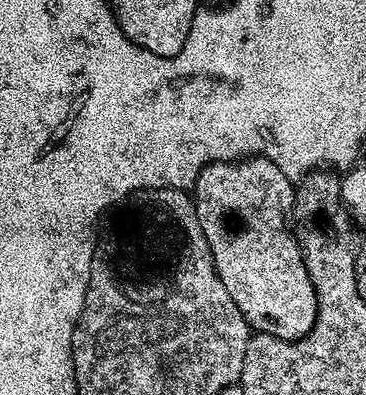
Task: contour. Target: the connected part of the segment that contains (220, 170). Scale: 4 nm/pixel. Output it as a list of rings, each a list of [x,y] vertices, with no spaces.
[[[244,157],[237,161],[214,161],[206,165],[192,190],[204,239],[208,239],[220,283],[224,283],[228,295],[232,295],[232,303],[240,307],[251,330],[285,341],[295,341],[308,335],[318,318],[316,291],[290,222],[294,212],[295,188],[295,182],[289,181],[276,163],[266,157]]]

